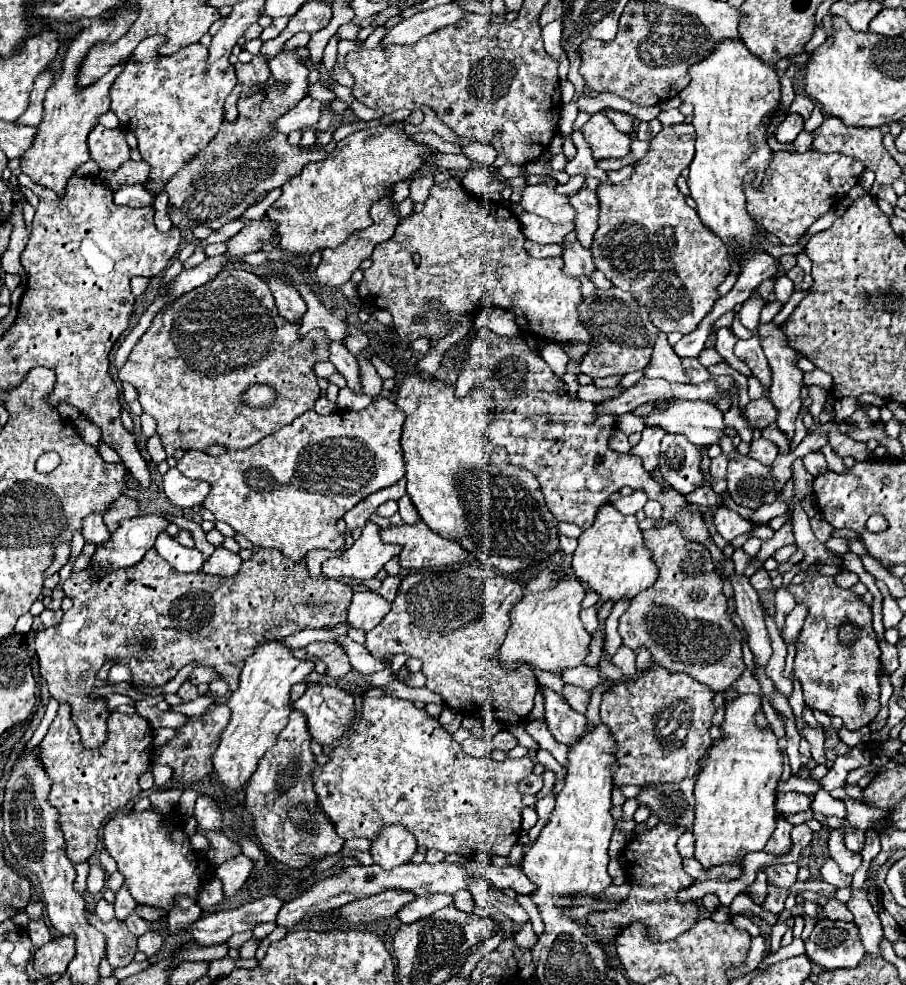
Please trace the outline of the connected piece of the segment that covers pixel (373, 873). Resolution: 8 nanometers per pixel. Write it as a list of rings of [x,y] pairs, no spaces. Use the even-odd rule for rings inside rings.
[[[474,860],[472,864],[466,864],[466,866],[448,864],[448,862],[440,862],[440,864],[426,864],[426,862],[422,862],[422,864],[402,864],[400,868],[392,868],[392,870],[384,870],[376,864],[372,864],[372,866],[348,866],[338,876],[330,876],[330,878],[320,880],[320,884],[314,884],[300,898],[284,904],[282,910],[278,912],[276,924],[282,926],[282,928],[292,928],[294,924],[298,924],[308,914],[324,914],[324,912],[340,908],[348,902],[362,900],[362,898],[368,898],[368,896],[374,896],[374,894],[380,894],[380,892],[386,892],[386,890],[402,890],[402,892],[408,890],[408,892],[414,892],[414,896],[430,896],[430,894],[440,894],[440,892],[456,894],[458,890],[466,888],[468,878],[474,876],[474,874],[486,876],[500,890],[512,888],[516,894],[528,894],[528,896],[536,890],[536,884],[530,882],[520,868],[512,868],[512,866],[496,868],[496,866],[486,866],[484,862],[478,862],[478,860]]]

